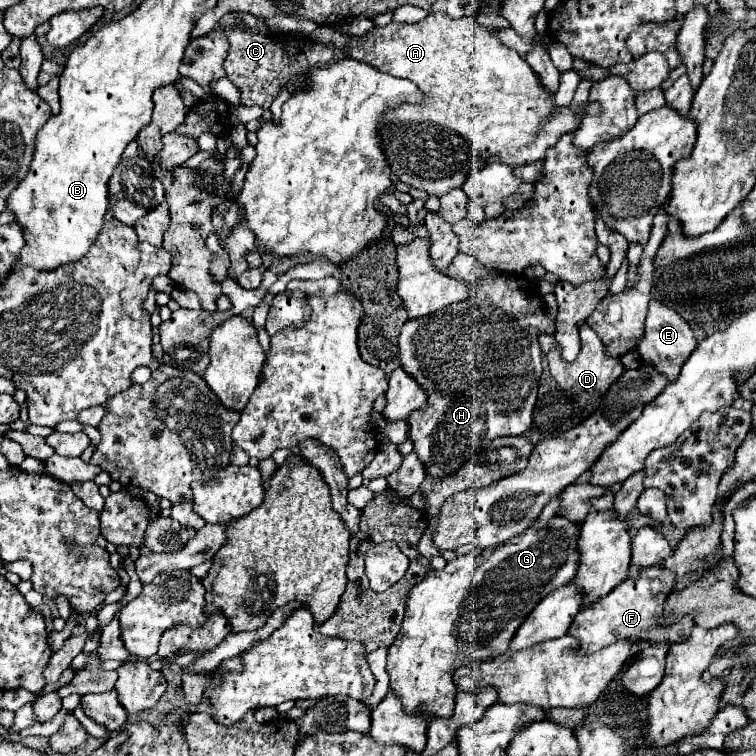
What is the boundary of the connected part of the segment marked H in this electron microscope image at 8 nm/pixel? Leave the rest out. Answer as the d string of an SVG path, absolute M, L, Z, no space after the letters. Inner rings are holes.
M459 253L445 270L451 278L465 280L471 286L469 298L443 312L425 316L423 320L405 322L399 334L399 360L401 366L427 390L427 402L411 412L409 438L415 444L415 454L423 462L429 476L449 476L471 452L479 452L499 436L519 436L531 428L529 402L531 390L537 390L541 378L541 348L537 338L541 334L555 334L555 320L545 314L543 296L537 282L509 274L495 272L473 256Z

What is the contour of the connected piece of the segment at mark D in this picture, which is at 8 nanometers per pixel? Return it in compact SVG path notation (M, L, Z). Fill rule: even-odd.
M581 324L579 326L579 332L581 332L581 352L577 356L575 362L565 362L561 360L559 356L559 350L553 350L547 354L547 360L549 360L549 370L551 370L551 376L559 382L559 386L579 404L579 406L587 406L595 400L599 400L611 384L615 384L619 380L619 376L625 372L625 366L621 360L611 360L609 356L605 356L605 346L601 342L601 338L587 326L587 324Z

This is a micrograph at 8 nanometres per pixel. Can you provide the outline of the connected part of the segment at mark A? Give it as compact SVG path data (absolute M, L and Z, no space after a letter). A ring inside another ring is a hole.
M429 12L415 24L389 22L381 28L375 26L363 36L353 36L345 46L345 54L377 68L379 72L407 78L423 92L423 102L399 104L387 112L379 128L379 136L391 172L401 182L437 198L453 188L461 188L467 172L483 168L483 164L495 156L501 156L501 162L509 166L523 166L541 160L545 150L557 144L559 136L577 130L583 116L595 112L591 104L583 104L577 112L569 106L557 112L553 108L553 96L543 90L529 64L515 50L503 46L489 28L479 26L473 16L453 20L443 12Z

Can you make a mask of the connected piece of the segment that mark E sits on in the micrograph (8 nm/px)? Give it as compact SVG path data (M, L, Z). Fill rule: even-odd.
M655 300L649 304L649 314L647 314L647 320L645 320L645 336L639 340L639 348L637 348L643 362L651 364L669 382L675 382L679 372L681 372L681 366L687 362L687 358L697 348L697 344L699 342L695 338L691 326L675 310L663 306Z

